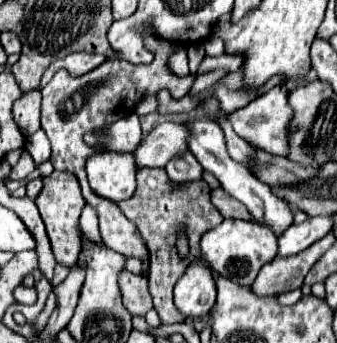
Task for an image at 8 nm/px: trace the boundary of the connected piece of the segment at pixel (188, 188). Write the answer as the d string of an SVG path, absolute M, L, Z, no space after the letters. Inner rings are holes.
M142 169L136 173L136 193L128 199L118 203L120 211L138 227L142 233L148 251L150 251L150 269L148 269L148 283L150 283L150 295L154 301L154 309L160 315L160 321L164 325L172 323L182 323L186 321L184 315L174 307L172 301L172 289L176 281L182 277L186 267L194 261L200 259L200 237L220 225L224 217L216 207L210 203L210 187L206 181L192 181L192 183L174 183L168 179L166 171L162 169ZM184 229L188 239L190 239L190 255L180 261L178 249L176 249L176 233Z

